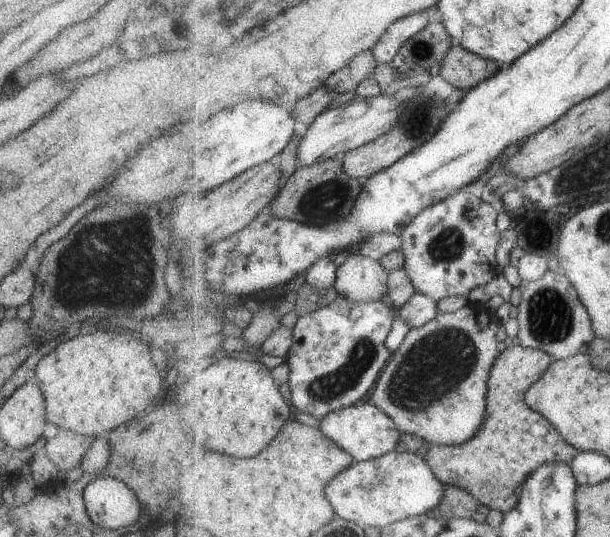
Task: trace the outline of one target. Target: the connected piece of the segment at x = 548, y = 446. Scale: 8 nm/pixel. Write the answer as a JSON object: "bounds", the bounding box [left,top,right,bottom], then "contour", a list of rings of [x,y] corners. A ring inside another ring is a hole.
{"bounds":[423,344,579,513],"contour":[[[521,344],[507,347],[498,356],[488,382],[489,408],[487,408],[487,422],[483,424],[483,430],[479,430],[479,434],[469,442],[460,445],[433,445],[430,450],[423,453],[429,466],[434,470],[434,475],[445,486],[453,485],[465,489],[490,509],[497,509],[506,513],[515,508],[519,502],[524,482],[541,465],[545,463],[572,464],[574,458],[577,458],[579,450],[573,448],[571,444],[567,444],[566,438],[555,430],[555,426],[549,422],[549,419],[545,418],[543,414],[531,410],[526,401],[526,392],[547,372],[547,369],[554,362],[555,359],[544,350],[524,347]]]}

